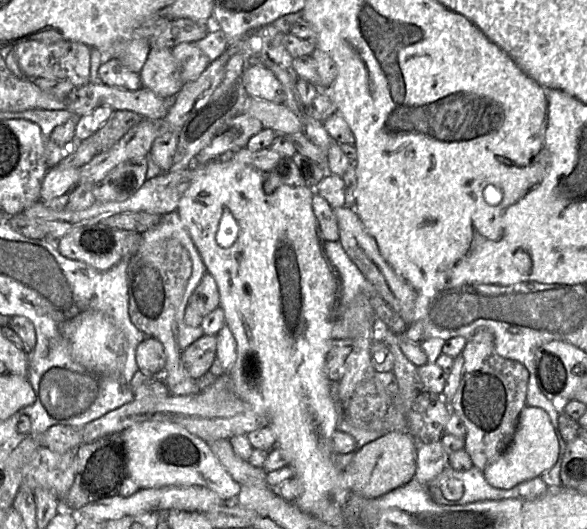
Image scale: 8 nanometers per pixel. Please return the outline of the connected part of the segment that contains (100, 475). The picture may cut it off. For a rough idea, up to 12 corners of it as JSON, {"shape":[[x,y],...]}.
{"shape":[[119,435],[75,451],[75,480],[62,498],[78,509],[118,495],[129,478]]}

